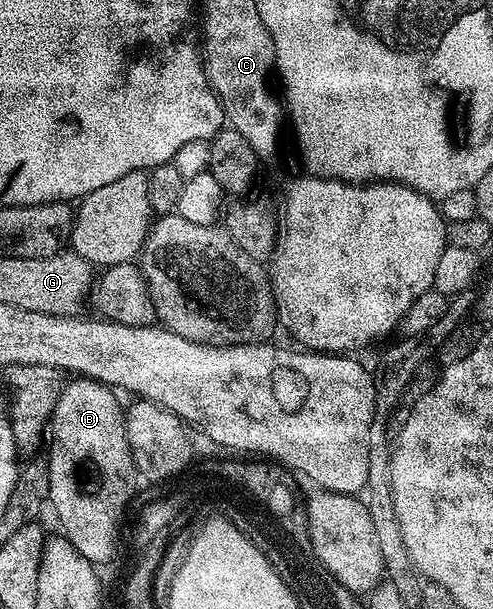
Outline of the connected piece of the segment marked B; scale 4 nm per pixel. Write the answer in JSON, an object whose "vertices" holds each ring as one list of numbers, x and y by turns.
{"vertices":[[73,378,62,387,59,402,55,402,53,417,47,425,47,448,49,444,49,490,48,503,51,512,57,515,61,523,60,531,65,539,79,550,79,554,102,560,109,556,112,547,113,524,116,523,117,513,129,495,131,479,135,476,133,455,129,452,129,443,125,433,125,413,123,404,117,401,118,393,108,384,101,384,97,380]]}

